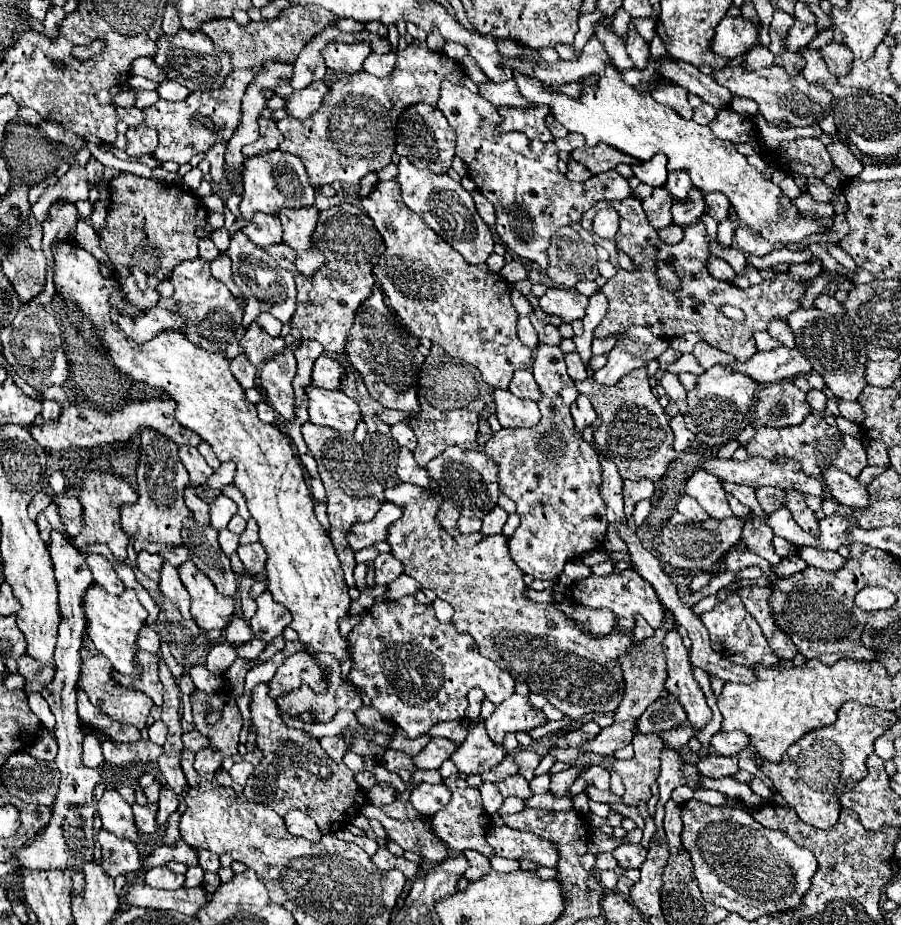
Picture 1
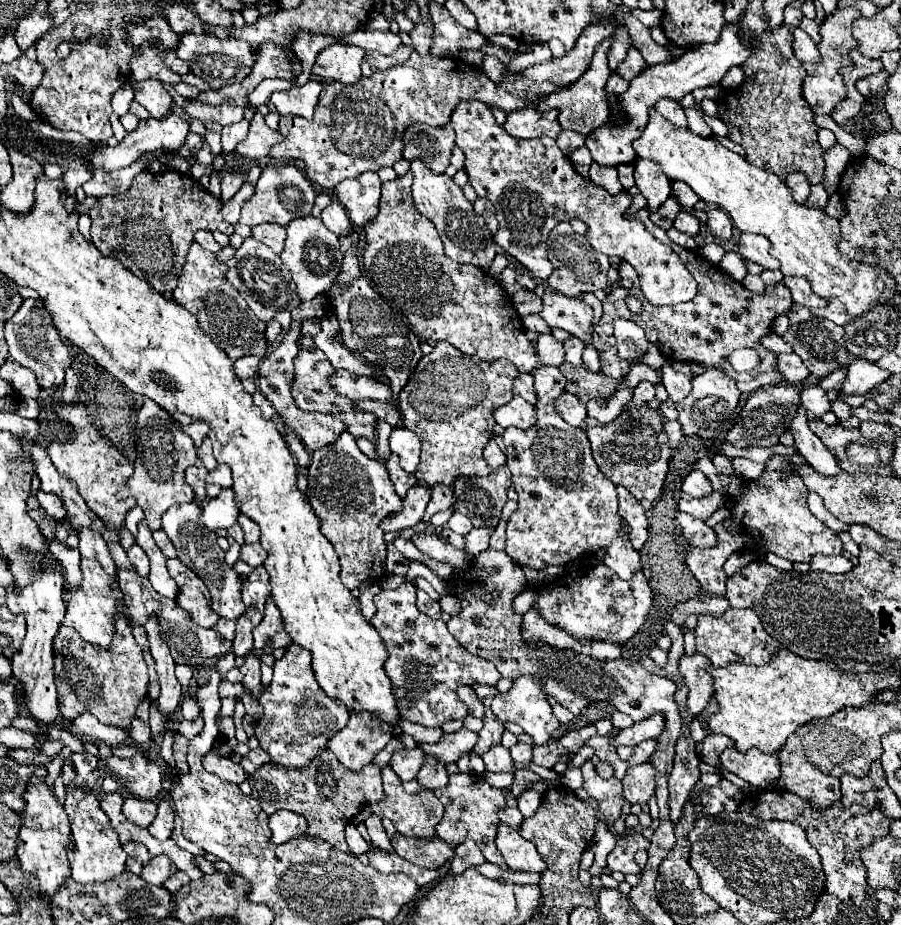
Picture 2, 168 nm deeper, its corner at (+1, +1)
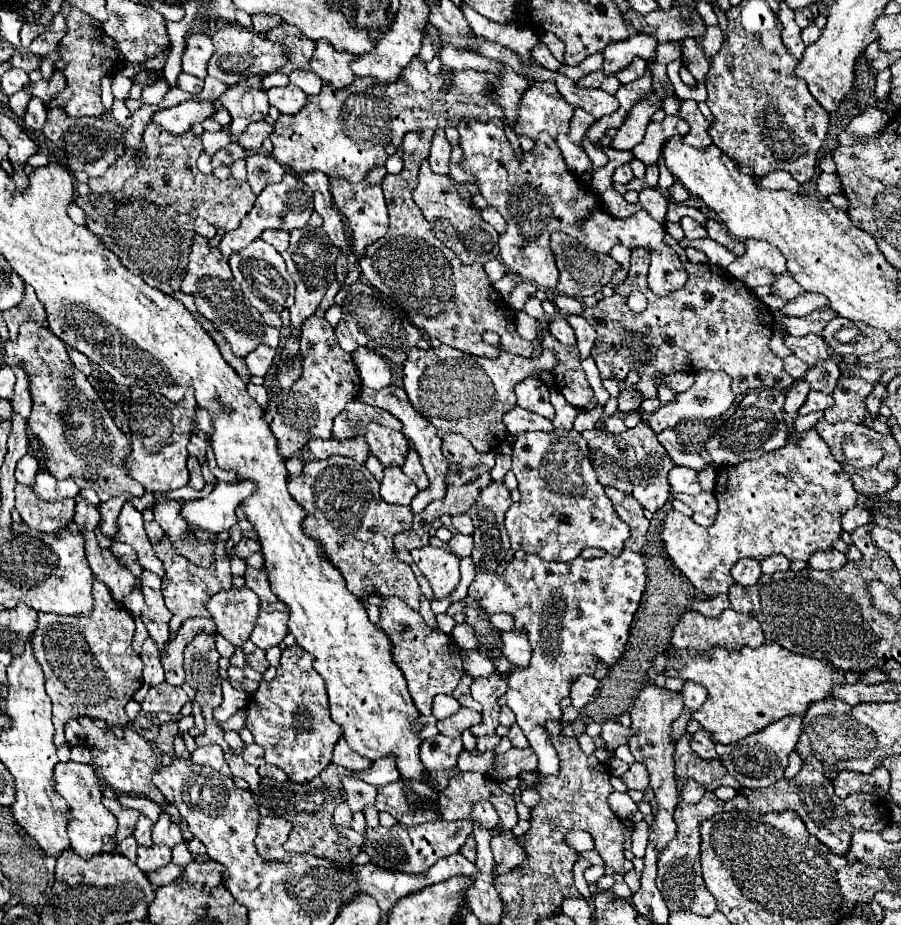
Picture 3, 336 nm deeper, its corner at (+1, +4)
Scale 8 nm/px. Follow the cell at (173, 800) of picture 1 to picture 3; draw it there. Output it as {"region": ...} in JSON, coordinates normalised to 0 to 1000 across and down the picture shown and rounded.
{"region":[[[179,879],[176,888],[170,892],[170,911],[172,914],[188,914],[194,916],[199,911],[203,911],[203,901],[199,896],[199,892],[194,892],[185,879]]]}

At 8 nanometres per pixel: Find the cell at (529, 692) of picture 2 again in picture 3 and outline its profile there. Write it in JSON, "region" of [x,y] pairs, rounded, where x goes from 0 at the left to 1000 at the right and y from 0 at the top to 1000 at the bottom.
{"region":[[[691,594],[689,600],[669,600],[665,604],[647,604],[640,602],[634,609],[616,609],[596,602],[594,598],[583,604],[569,602],[563,615],[556,622],[529,619],[527,628],[521,635],[521,645],[529,648],[534,656],[543,663],[565,663],[569,667],[569,682],[580,682],[587,689],[592,710],[585,723],[569,725],[565,730],[565,747],[554,754],[554,762],[563,762],[574,773],[574,784],[580,788],[587,805],[598,818],[598,836],[618,838],[620,836],[620,818],[609,801],[609,792],[605,790],[607,777],[623,777],[623,756],[632,754],[634,738],[645,730],[658,730],[663,725],[663,715],[669,715],[674,721],[683,719],[696,697],[698,678],[703,665],[709,656],[711,643],[716,637],[716,611],[709,598],[700,594]]]}

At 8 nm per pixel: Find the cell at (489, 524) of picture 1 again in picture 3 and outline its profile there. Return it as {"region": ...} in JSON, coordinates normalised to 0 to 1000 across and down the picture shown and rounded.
{"region":[[[507,576],[507,578],[501,581],[501,585],[496,585],[496,589],[498,589],[498,596],[505,602],[514,604],[514,602],[521,602],[521,598],[525,596],[525,581],[518,581],[518,578]]]}

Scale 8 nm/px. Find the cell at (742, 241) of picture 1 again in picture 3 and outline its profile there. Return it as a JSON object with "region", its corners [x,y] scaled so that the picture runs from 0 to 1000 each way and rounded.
{"region":[[[829,258],[827,267],[829,267],[827,276],[820,278],[820,280],[816,280],[816,284],[811,284],[807,289],[809,296],[816,297],[817,302],[824,304],[825,299],[829,297],[829,293],[840,291],[840,289],[853,291],[860,299],[865,299],[871,293],[871,278],[856,263]]]}

